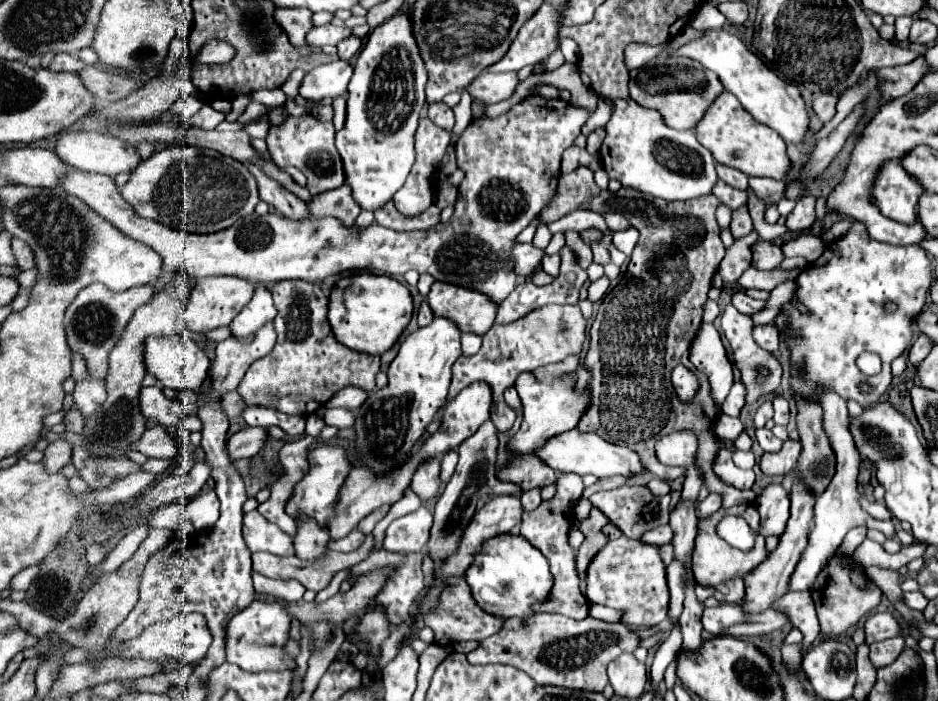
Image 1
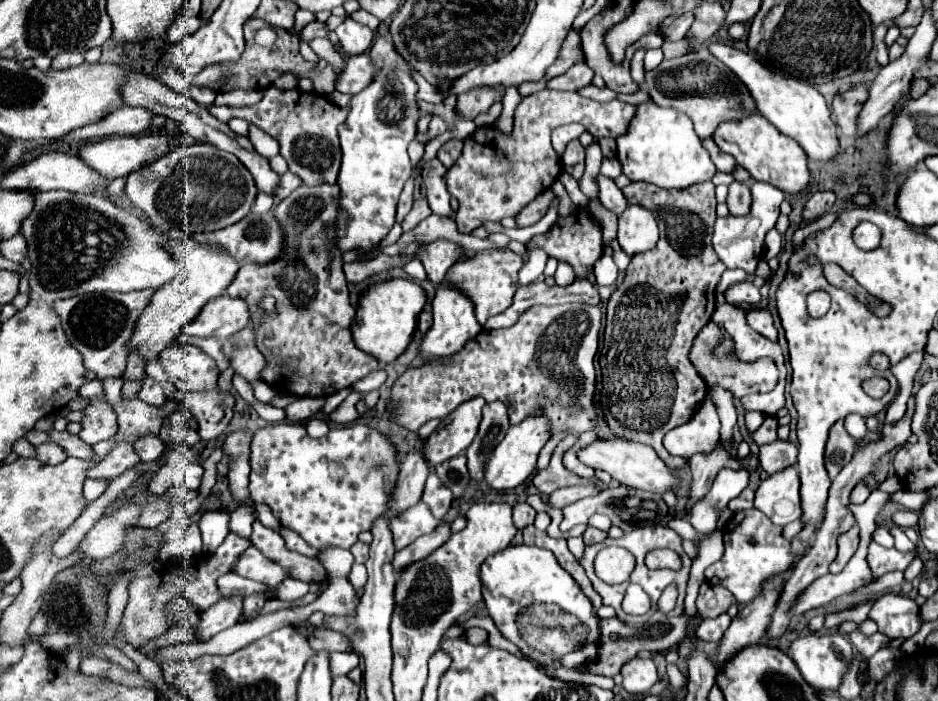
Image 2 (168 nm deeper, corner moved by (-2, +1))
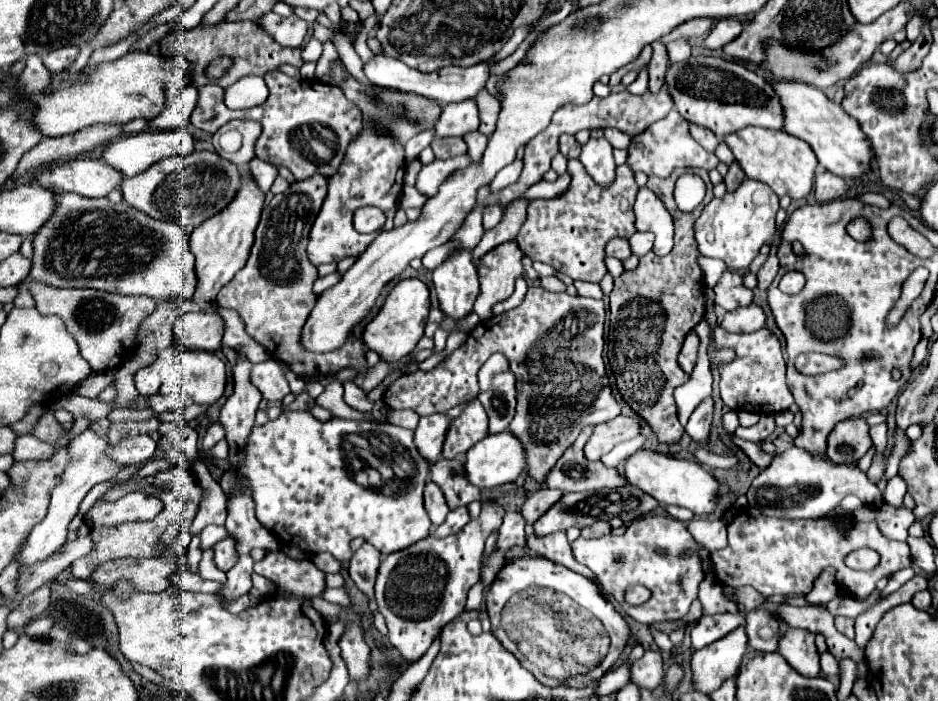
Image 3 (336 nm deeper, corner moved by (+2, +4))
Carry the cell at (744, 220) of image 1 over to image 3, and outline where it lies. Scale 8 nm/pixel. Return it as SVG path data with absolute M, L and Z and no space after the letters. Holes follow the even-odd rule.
M734 161L734 163L730 165L730 169L728 169L726 177L724 177L724 183L726 183L728 191L736 191L736 189L738 189L738 185L742 183L742 179L744 179L744 171L742 171L742 169L740 169L740 165Z

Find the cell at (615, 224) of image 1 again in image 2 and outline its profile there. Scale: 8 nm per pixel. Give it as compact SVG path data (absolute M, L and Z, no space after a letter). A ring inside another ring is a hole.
M598 176L598 186L600 186L600 202L604 204L604 208L620 216L628 208L628 202L622 190L614 184L614 180L604 178L604 176Z

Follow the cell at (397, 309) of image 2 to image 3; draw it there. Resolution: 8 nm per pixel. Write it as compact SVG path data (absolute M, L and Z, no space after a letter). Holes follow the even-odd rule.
M404 279L400 281L390 295L386 297L380 313L366 325L364 343L368 349L380 353L382 361L398 363L402 357L414 351L416 343L424 335L424 325L430 313L430 291L420 279Z

